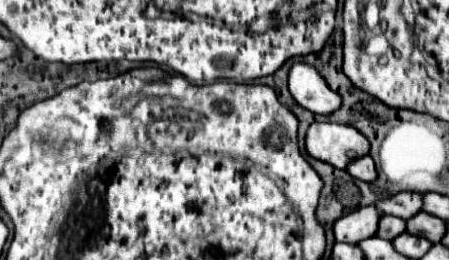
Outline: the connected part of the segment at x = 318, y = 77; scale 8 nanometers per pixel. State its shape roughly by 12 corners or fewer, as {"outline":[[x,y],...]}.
{"outline":[[303,61],[289,69],[289,91],[301,107],[329,115],[341,97]]}

